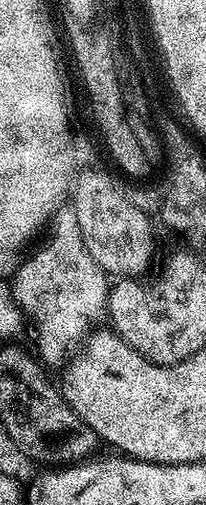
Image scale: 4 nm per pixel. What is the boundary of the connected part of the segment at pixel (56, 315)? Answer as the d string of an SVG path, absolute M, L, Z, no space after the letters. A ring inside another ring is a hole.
M65 212L57 215L55 220L56 230L51 243L44 248L41 256L27 262L27 267L16 281L16 297L31 315L26 323L36 338L35 354L48 369L59 363L67 364L85 336L101 322L100 310L108 308L110 290L109 276L86 249L78 218L73 218L71 212Z

